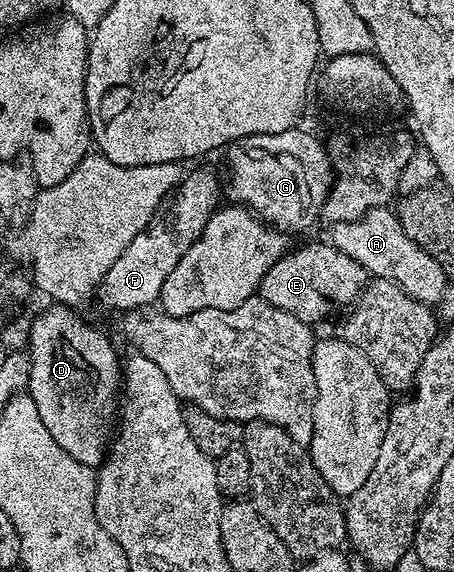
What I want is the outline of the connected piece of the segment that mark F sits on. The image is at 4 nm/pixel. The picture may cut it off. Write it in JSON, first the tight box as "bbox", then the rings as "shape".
{"bbox":[101,173,221,311],"shape":[[[199,173],[196,177],[184,176],[182,183],[185,185],[181,194],[173,197],[175,203],[175,225],[168,227],[164,233],[151,233],[144,231],[138,233],[117,255],[117,263],[109,267],[109,271],[103,277],[101,297],[111,309],[131,309],[127,311],[139,311],[142,305],[156,304],[159,301],[159,293],[165,287],[165,279],[169,279],[169,271],[181,263],[185,251],[197,243],[197,239],[205,231],[209,219],[220,208],[219,193],[221,197],[221,181],[211,173]]]}

